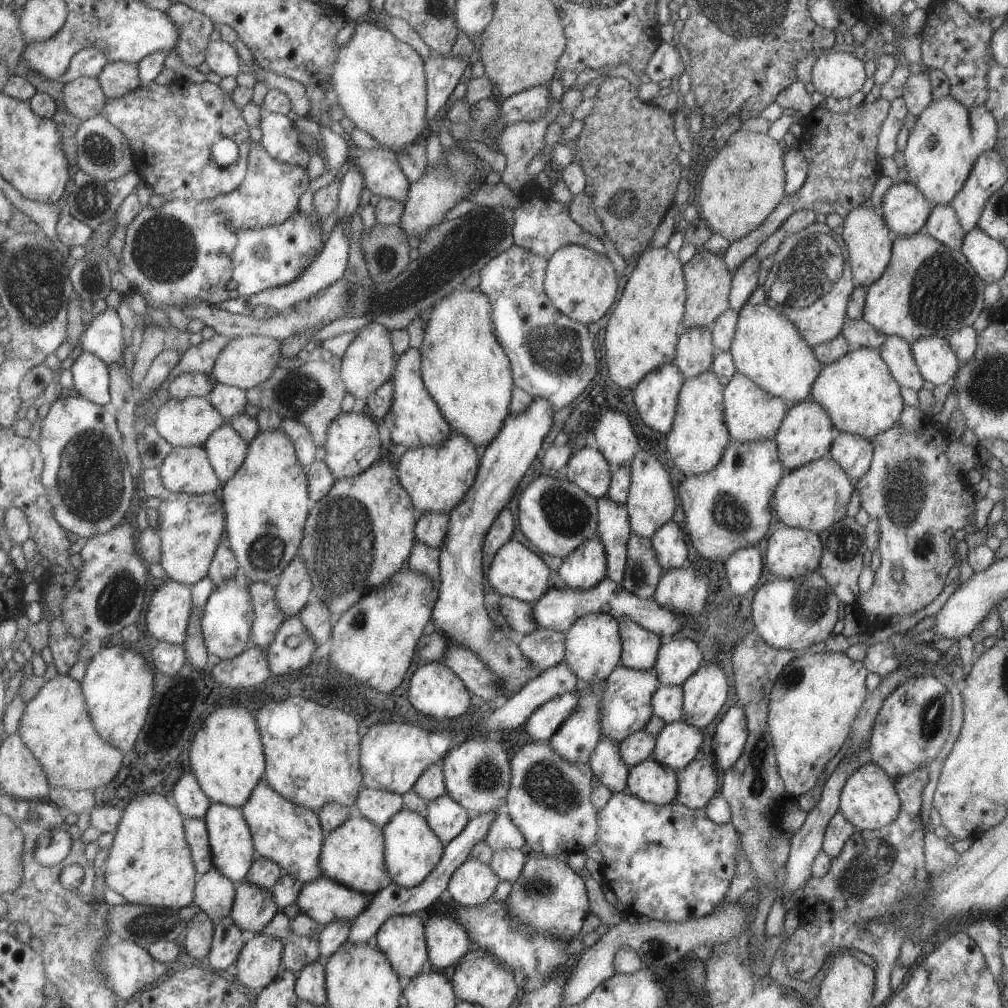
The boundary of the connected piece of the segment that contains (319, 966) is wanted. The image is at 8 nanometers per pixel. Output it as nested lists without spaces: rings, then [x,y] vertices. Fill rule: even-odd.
[[[309,962],[295,974],[294,991],[299,1000],[315,1006],[326,1004],[326,986],[323,962]]]

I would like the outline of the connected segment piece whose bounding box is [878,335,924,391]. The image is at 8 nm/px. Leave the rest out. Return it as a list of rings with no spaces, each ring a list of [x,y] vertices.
[[[887,335],[881,343],[878,353],[887,365],[895,382],[900,387],[907,387],[916,391],[923,386],[924,380],[911,356],[909,345],[900,336]]]

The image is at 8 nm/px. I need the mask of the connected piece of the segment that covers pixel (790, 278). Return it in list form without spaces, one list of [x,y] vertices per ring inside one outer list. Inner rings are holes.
[[[815,221],[786,236],[771,257],[772,265],[762,284],[766,303],[787,318],[811,348],[837,336],[855,286],[841,235],[835,234],[825,222]]]

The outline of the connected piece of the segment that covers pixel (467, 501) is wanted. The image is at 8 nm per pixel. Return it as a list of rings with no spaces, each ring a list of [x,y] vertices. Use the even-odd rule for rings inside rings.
[[[532,398],[523,412],[507,413],[498,434],[480,452],[473,484],[463,496],[463,500],[447,512],[448,529],[442,545],[438,548],[439,586],[436,588],[437,600],[431,611],[431,624],[449,643],[466,648],[475,654],[498,679],[501,694],[499,698],[503,700],[519,692],[534,674],[519,647],[493,624],[483,606],[481,545],[493,519],[511,500],[525,470],[537,456],[543,438],[550,432],[553,413],[554,410],[548,400],[539,398]]]

